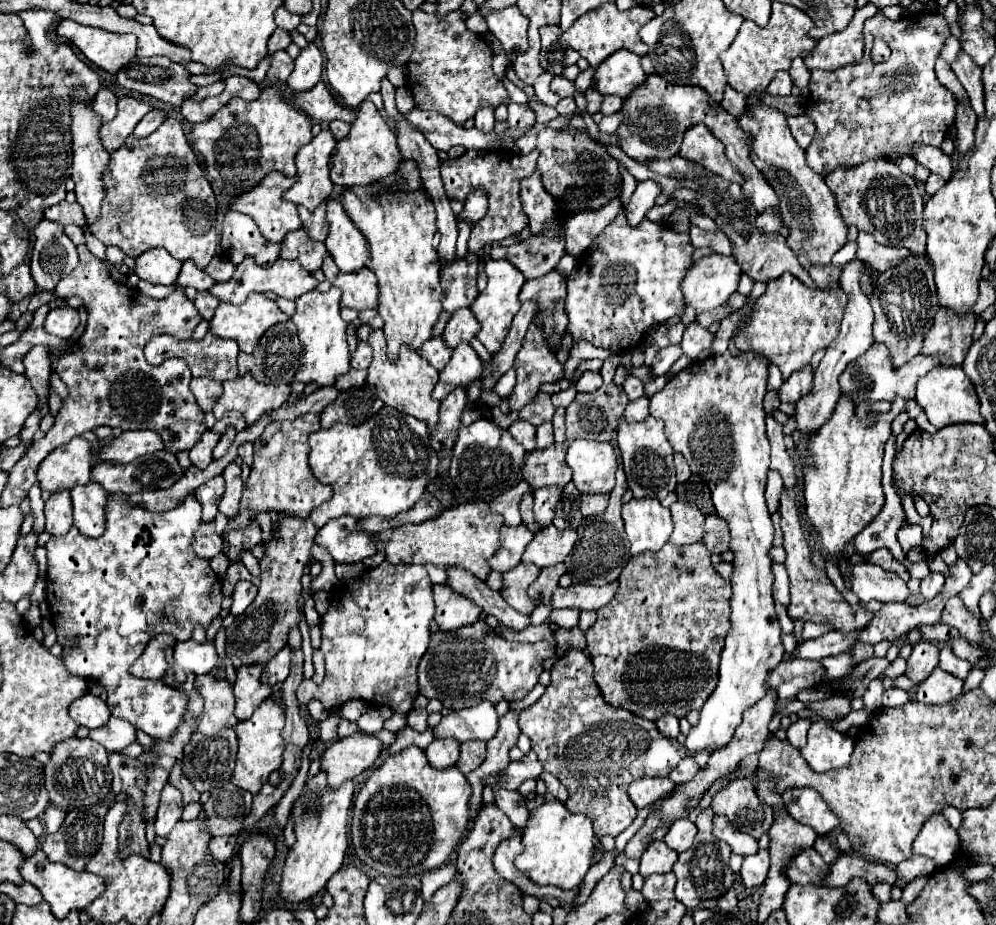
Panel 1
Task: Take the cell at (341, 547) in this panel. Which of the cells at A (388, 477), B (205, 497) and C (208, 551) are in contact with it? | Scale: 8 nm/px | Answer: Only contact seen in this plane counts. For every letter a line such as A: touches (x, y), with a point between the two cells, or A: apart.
A: touches (339, 517)
B: apart
C: apart

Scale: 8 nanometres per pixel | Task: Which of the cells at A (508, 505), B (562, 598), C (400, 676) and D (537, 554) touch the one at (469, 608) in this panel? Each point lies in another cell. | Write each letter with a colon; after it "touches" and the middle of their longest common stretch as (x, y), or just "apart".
A: apart
B: apart
C: touches (434, 602)
D: apart

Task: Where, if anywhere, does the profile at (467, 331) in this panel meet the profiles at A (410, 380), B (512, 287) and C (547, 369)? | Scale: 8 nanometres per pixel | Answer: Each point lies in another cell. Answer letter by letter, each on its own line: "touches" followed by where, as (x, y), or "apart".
A: apart
B: touches (476, 319)
C: apart

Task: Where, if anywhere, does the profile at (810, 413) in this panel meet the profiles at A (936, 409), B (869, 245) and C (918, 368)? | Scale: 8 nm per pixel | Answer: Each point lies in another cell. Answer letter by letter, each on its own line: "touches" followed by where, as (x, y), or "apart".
A: apart
B: touches (862, 261)
C: touches (847, 366)

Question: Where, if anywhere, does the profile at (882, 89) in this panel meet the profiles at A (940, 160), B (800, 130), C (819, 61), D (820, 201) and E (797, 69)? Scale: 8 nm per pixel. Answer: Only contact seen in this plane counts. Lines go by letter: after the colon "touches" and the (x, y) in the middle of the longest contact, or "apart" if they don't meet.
A: touches (923, 144)
B: touches (813, 126)
C: touches (862, 54)
D: touches (810, 166)
E: touches (810, 80)

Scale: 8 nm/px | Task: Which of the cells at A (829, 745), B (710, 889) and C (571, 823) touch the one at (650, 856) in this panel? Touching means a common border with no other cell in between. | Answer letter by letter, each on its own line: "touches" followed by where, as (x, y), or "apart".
A: apart
B: touches (676, 861)
C: apart

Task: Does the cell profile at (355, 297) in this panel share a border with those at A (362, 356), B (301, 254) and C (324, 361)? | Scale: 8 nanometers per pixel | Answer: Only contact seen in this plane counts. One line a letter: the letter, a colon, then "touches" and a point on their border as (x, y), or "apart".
A: apart
B: touches (323, 260)
C: touches (341, 294)

